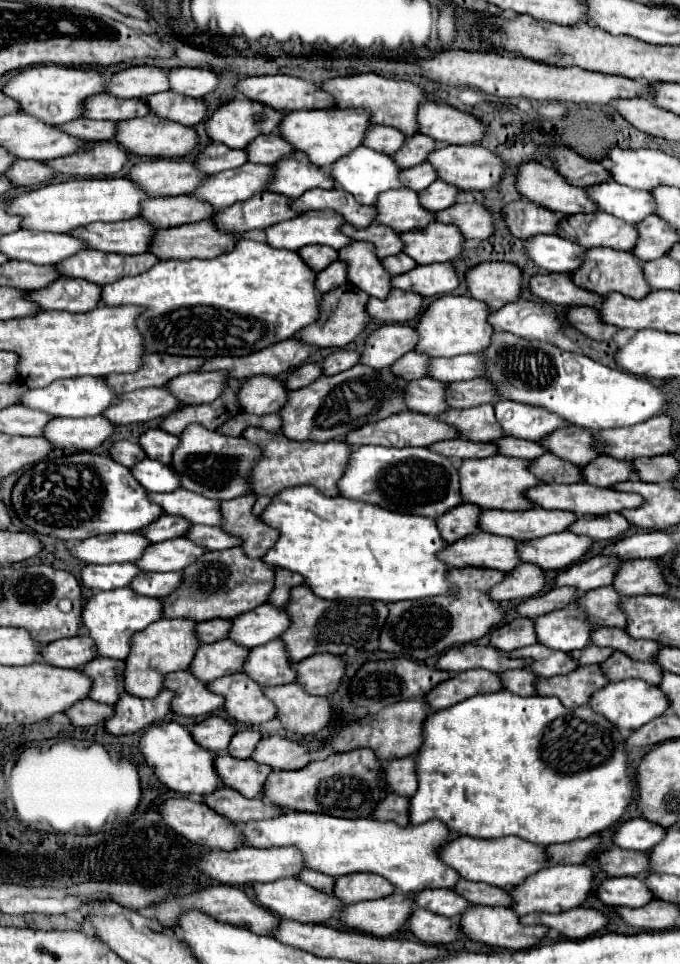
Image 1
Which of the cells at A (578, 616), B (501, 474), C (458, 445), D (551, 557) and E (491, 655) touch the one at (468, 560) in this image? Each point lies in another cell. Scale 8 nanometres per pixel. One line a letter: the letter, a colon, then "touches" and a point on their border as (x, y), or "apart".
A: apart
B: apart
C: apart
D: touches (518, 553)
E: apart

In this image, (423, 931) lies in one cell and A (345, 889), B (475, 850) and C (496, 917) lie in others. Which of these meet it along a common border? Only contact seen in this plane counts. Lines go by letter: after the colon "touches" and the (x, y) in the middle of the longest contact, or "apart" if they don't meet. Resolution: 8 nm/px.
A: apart
B: apart
C: touches (460, 927)

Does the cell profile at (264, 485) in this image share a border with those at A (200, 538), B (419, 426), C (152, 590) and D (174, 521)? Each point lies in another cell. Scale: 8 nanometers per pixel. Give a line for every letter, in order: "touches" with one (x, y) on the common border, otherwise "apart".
A: apart
B: touches (348, 443)
C: apart
D: apart

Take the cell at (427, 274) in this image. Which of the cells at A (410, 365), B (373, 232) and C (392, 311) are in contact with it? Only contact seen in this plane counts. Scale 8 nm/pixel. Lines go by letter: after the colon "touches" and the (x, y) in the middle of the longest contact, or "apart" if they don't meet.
A: apart
B: apart
C: touches (409, 290)

